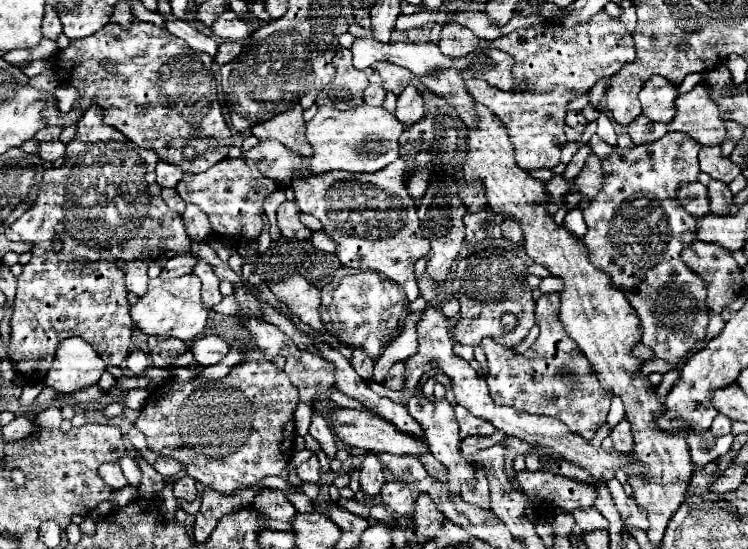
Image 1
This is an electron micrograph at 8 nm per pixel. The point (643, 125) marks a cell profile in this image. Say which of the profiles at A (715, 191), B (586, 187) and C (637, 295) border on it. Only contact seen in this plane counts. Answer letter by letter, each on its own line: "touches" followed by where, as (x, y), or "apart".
A: apart
B: apart
C: touches (652, 141)

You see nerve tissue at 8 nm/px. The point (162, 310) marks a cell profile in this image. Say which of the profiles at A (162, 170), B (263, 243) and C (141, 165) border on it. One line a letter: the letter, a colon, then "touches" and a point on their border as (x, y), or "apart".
A: apart
B: apart
C: touches (130, 316)

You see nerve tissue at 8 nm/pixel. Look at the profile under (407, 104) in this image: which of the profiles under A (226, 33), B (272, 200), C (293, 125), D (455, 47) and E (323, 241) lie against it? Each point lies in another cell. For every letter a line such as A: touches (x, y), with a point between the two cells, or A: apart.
A: apart
B: apart
C: apart
D: apart
E: apart

